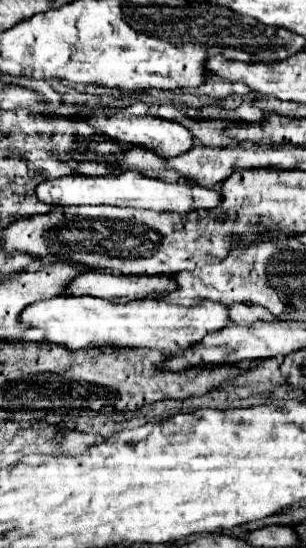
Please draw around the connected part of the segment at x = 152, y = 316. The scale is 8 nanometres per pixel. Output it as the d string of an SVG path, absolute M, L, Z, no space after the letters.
M55 296L41 300L27 306L19 320L29 328L43 330L47 342L67 348L153 348L163 354L185 348L187 344L197 344L207 332L219 330L229 322L227 310L211 300L199 300L195 306L185 308L153 298L117 304L95 296Z

